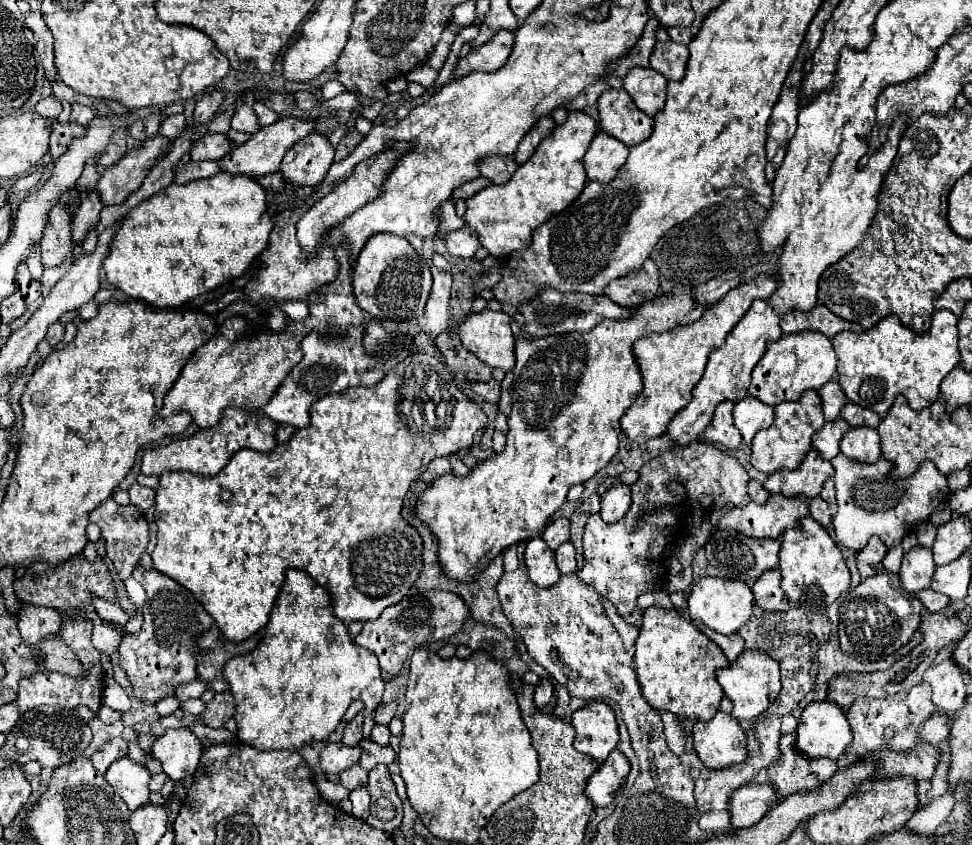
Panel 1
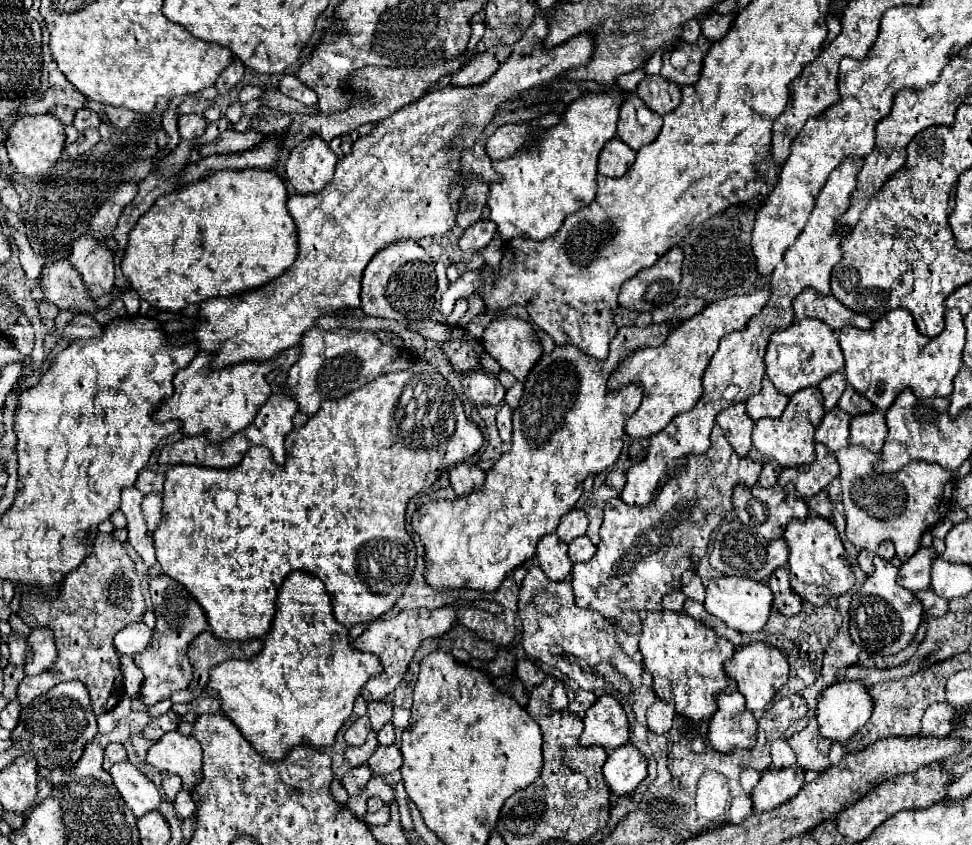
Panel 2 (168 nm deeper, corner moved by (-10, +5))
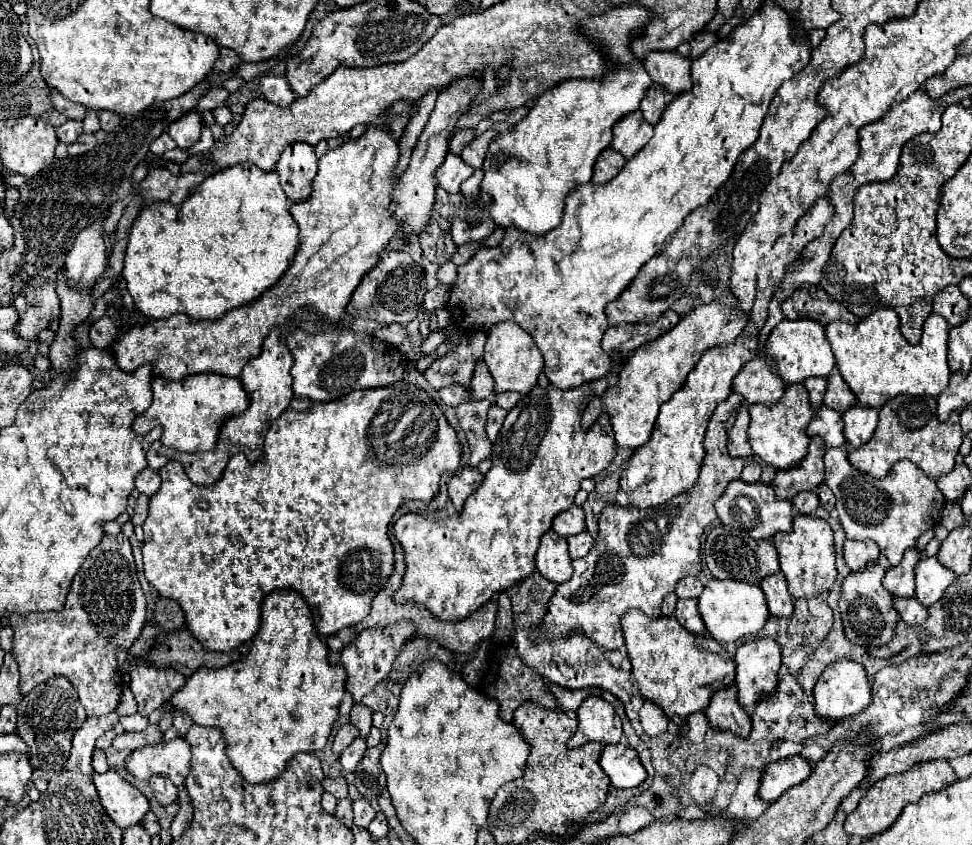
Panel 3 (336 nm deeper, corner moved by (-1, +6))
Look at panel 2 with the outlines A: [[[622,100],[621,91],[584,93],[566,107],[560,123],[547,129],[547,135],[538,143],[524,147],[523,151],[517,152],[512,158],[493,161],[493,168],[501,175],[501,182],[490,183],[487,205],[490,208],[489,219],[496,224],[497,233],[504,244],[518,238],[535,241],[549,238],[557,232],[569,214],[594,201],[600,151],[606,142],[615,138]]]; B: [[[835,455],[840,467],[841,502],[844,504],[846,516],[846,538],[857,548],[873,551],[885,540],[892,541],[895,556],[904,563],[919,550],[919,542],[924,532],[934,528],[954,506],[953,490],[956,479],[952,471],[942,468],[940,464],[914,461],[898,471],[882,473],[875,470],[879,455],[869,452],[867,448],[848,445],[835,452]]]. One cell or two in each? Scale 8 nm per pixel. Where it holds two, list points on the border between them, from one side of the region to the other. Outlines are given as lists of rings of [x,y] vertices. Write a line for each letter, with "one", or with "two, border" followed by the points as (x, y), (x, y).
A: one
B: one

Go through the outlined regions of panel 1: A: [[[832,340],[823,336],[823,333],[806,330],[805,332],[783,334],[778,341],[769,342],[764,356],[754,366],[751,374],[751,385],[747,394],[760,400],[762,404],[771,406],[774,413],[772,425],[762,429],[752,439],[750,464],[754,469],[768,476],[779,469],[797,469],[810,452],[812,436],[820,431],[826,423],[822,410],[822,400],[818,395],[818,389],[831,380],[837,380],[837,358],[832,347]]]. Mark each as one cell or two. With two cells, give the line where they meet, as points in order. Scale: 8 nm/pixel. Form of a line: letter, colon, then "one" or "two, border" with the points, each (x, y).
A: two, border (816, 391), (808, 389), (797, 400), (780, 402), (772, 407)

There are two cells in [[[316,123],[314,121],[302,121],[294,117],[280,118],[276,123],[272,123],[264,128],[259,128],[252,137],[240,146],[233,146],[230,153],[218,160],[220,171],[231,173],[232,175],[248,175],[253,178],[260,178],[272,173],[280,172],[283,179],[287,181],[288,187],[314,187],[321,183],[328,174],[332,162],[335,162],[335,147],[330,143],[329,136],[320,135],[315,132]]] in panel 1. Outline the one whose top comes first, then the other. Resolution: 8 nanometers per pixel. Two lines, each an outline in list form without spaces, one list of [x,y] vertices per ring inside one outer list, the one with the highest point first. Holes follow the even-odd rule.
[[[294,117],[280,118],[272,125],[259,128],[259,131],[251,134],[252,137],[242,145],[233,146],[230,153],[218,160],[220,171],[228,172],[232,175],[244,174],[253,178],[277,173],[286,151],[300,139],[315,132],[315,126],[316,123],[314,121],[302,121],[302,119],[294,119]]]
[[[313,132],[286,151],[279,172],[290,188],[314,187],[328,174],[334,156],[329,136]]]

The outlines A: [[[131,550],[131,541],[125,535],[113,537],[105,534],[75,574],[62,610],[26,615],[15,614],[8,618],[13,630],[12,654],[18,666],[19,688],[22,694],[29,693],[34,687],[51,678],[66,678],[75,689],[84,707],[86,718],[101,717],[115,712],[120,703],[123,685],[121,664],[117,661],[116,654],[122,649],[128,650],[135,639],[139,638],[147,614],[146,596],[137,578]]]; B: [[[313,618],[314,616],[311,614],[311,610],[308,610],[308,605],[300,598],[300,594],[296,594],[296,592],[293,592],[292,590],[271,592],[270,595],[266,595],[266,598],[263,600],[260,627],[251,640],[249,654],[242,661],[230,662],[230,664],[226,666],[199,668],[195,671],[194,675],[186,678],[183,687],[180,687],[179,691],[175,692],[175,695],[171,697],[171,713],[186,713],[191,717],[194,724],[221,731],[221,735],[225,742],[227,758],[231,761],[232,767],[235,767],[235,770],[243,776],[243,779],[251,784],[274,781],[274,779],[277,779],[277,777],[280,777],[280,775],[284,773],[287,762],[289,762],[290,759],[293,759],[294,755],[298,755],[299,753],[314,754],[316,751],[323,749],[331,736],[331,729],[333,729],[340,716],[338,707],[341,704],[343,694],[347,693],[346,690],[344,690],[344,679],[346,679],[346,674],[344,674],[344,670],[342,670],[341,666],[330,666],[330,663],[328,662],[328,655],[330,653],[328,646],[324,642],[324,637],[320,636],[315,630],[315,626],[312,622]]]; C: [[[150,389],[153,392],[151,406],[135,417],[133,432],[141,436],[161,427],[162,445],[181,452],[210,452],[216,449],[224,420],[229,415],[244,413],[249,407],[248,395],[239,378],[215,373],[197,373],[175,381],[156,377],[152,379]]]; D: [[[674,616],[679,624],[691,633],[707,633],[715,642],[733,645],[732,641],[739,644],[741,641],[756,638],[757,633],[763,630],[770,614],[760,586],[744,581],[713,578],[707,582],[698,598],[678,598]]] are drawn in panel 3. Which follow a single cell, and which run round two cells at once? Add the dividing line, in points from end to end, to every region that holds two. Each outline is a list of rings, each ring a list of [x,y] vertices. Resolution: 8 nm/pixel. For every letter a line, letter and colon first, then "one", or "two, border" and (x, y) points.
A: one
B: one
C: one
D: two, border (697, 598), (696, 606), (699, 617), (702, 620), (703, 628), (707, 632)

